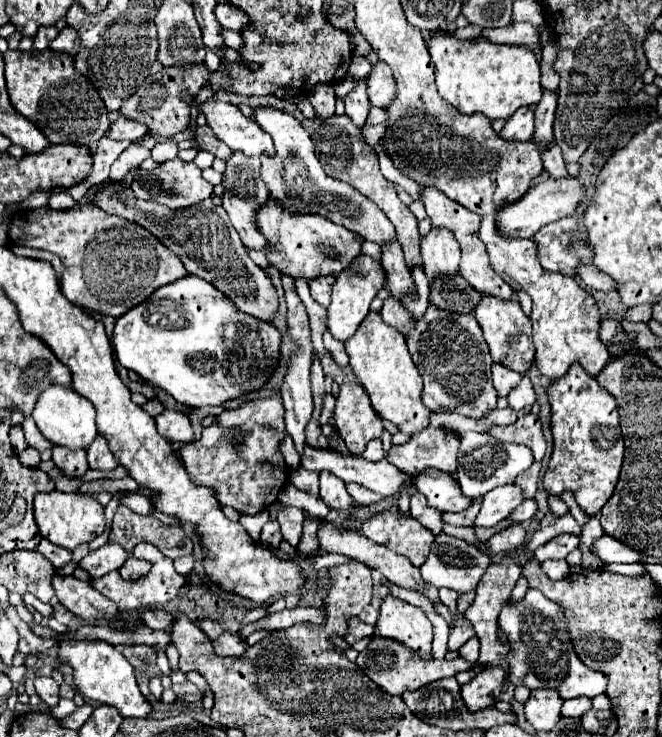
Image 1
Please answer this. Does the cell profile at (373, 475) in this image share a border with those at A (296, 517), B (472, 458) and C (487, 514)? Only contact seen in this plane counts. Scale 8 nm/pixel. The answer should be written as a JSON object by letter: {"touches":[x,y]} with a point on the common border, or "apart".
{"A":"apart","B":"apart","C":"apart"}

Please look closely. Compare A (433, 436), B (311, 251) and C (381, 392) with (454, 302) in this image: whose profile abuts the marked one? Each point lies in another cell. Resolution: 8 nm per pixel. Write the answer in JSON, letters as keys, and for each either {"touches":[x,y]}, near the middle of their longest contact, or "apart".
{"A":"apart","B":"apart","C":"apart"}

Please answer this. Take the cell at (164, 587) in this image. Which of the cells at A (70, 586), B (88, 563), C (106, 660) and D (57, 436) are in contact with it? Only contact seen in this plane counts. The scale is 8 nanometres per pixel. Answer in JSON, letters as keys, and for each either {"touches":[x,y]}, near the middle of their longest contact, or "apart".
{"A":{"touches":[105,596]},"B":{"touches":[104,574]},"C":"apart","D":"apart"}

